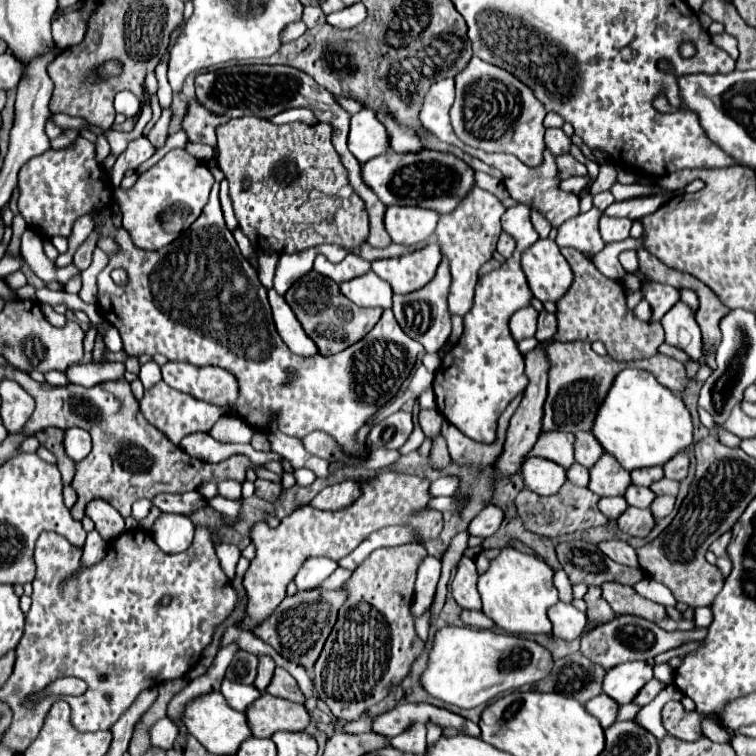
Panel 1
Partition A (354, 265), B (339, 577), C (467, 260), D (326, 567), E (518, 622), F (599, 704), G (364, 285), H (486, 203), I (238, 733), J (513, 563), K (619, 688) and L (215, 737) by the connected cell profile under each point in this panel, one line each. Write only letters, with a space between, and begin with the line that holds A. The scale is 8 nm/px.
A
B
C H
D
E J
F
G
I L
K

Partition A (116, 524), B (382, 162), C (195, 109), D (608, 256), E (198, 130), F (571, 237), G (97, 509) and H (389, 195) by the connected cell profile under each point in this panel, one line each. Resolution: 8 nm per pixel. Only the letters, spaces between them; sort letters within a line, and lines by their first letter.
A G
B H
C E
D
F

